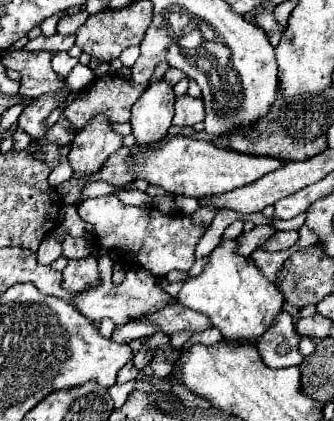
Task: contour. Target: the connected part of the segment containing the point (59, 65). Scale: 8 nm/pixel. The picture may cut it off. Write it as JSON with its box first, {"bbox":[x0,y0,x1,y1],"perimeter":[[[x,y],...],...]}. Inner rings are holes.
{"bbox":[52,51,78,77],"perimeter":[[[64,51],[52,53],[52,67],[54,67],[54,71],[60,73],[62,77],[66,77],[66,75],[72,71],[74,65],[78,65],[78,59],[76,59],[76,57],[70,57],[70,55],[64,53]]]}

